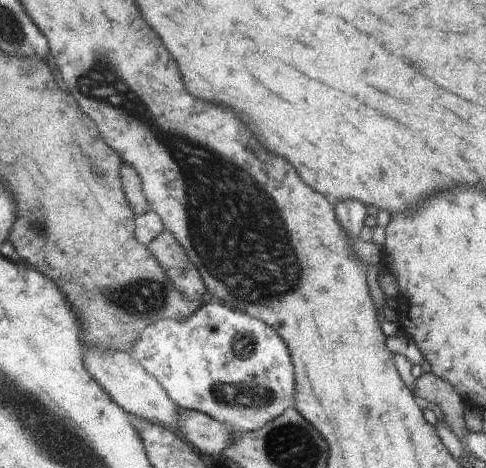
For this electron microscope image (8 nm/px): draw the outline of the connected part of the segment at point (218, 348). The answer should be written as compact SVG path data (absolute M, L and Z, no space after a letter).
M224 303L204 304L191 320L162 320L147 329L141 342L126 352L159 378L182 409L202 412L238 432L256 431L288 408L295 409L294 368L282 338L268 324Z

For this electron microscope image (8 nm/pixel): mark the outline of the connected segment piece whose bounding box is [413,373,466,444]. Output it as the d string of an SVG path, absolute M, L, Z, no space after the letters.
M433 373L424 374L414 381L414 395L432 402L444 413L446 426L463 444L463 433L466 430L463 404L464 399L447 381Z

